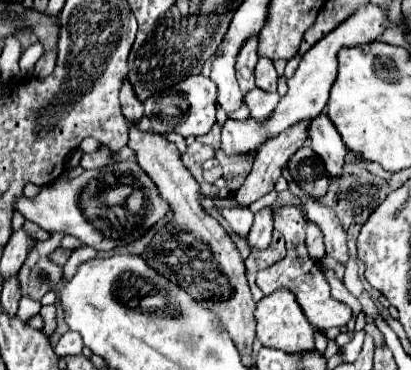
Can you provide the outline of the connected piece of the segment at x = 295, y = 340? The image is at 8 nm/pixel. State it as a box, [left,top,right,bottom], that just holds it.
[256,289,314,351]

